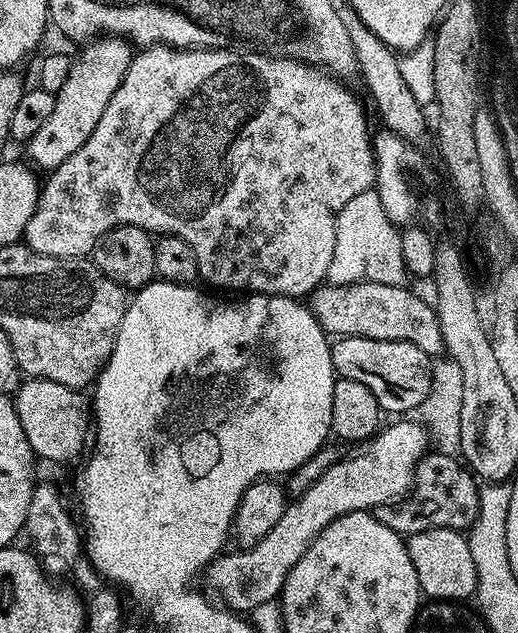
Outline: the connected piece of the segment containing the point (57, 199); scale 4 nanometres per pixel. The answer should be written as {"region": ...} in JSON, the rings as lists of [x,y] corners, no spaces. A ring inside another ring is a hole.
{"region":[[[166,45],[142,48],[132,58],[121,85],[117,85],[117,93],[105,105],[105,113],[101,113],[101,121],[97,121],[97,129],[93,129],[89,141],[46,176],[37,209],[23,231],[27,248],[54,259],[81,259],[90,256],[100,239],[114,227],[133,225],[152,233],[181,237],[197,257],[199,279],[231,291],[227,293],[287,295],[302,300],[324,286],[329,261],[333,261],[333,245],[337,245],[337,217],[341,209],[357,193],[375,186],[375,152],[372,132],[367,132],[367,115],[358,97],[328,72],[295,59],[276,59],[250,49],[244,52],[242,55],[239,49],[180,49]]]}

